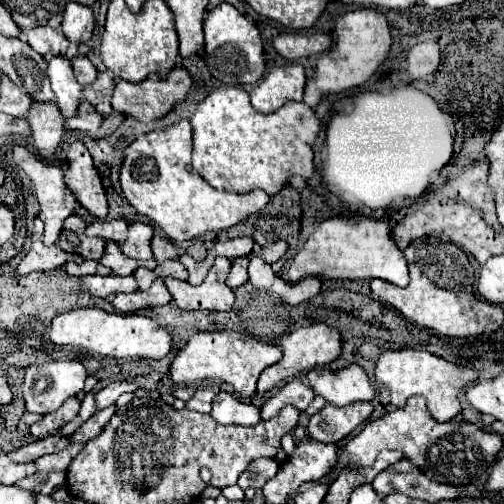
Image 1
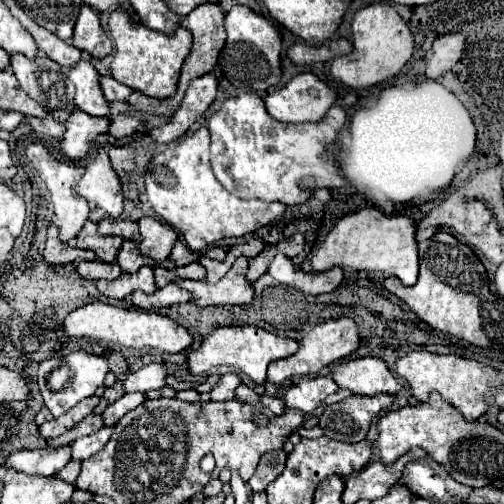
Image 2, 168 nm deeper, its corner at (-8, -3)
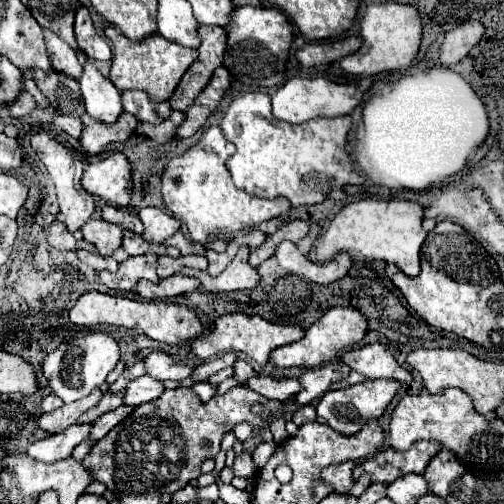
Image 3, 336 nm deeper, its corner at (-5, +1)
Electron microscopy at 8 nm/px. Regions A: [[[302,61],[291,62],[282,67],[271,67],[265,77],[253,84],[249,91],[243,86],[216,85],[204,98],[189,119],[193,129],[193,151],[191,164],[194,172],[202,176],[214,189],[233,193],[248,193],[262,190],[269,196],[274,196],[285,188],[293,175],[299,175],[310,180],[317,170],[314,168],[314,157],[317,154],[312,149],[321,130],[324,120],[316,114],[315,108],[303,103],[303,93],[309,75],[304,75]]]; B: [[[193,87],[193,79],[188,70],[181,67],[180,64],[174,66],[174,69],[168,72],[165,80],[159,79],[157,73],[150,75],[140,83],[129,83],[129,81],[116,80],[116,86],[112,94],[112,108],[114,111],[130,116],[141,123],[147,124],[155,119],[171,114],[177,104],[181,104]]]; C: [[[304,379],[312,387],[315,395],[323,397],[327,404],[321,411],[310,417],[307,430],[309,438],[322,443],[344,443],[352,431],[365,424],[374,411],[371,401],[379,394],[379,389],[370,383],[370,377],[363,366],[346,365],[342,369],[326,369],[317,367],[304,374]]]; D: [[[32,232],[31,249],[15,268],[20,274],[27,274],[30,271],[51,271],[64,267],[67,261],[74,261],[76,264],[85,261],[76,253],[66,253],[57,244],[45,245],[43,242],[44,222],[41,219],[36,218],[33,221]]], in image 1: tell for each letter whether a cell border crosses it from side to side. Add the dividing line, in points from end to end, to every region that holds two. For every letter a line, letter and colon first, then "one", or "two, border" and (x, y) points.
A: two, border (248, 91), (253, 108), (263, 114), (273, 112), (289, 100), (302, 102)
B: one
C: two, border (370, 402), (355, 401), (344, 406), (327, 404)
D: one

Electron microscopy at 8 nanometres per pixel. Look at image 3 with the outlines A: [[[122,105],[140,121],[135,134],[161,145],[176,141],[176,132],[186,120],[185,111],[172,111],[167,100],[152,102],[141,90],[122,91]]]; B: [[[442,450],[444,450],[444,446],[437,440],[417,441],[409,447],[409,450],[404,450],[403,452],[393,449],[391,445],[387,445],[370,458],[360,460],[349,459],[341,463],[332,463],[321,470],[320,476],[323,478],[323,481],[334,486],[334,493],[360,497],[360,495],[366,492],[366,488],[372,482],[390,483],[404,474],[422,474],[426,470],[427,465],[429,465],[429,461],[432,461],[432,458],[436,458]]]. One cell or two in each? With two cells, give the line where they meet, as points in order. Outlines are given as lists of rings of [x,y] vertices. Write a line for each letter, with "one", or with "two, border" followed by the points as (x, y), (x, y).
A: two, border (171, 110), (169, 116), (158, 124), (147, 121), (140, 122)
B: two, border (356, 460), (352, 475), (358, 478), (366, 474), (370, 482)

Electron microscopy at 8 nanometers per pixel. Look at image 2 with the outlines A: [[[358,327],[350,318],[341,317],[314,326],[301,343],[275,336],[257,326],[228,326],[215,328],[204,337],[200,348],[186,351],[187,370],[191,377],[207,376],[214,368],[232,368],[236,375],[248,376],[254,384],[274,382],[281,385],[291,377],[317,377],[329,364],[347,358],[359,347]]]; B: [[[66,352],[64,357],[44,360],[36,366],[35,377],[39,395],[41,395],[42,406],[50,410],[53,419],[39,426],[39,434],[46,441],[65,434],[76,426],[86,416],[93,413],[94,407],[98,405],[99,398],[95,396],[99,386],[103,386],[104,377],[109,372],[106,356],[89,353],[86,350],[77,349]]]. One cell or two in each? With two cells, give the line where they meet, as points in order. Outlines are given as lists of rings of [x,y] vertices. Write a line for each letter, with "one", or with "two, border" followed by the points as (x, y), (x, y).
A: two, border (299, 343), (294, 353), (275, 359), (267, 367), (267, 380)
B: two, border (93, 395), (87, 395), (65, 413), (53, 419)

